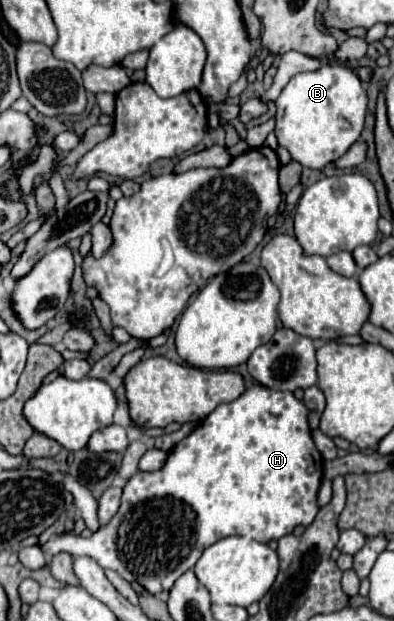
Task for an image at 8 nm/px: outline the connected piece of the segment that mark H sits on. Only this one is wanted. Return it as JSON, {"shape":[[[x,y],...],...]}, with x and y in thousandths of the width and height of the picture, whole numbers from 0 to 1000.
{"shape":[[[640,618],[624,625],[624,631],[599,641],[594,647],[579,647],[579,651],[558,651],[548,654],[548,660],[538,667],[528,667],[472,705],[462,705],[426,731],[421,738],[421,747],[401,757],[401,760],[350,760],[340,770],[330,770],[315,783],[315,795],[310,795],[310,815],[305,821],[294,824],[294,831],[259,850],[249,853],[244,860],[234,860],[228,866],[208,866],[208,863],[193,863],[193,860],[162,860],[162,863],[147,863],[147,866],[127,866],[117,876],[96,876],[107,882],[107,889],[132,899],[137,892],[147,889],[173,889],[183,895],[223,895],[223,899],[239,899],[259,915],[274,915],[274,918],[289,918],[299,921],[315,934],[325,937],[350,937],[360,940],[381,957],[401,957],[411,950],[431,950],[442,934],[452,928],[462,928],[472,918],[482,918],[503,899],[513,895],[513,889],[538,879],[543,873],[574,866],[574,863],[624,863],[624,866],[640,866],[650,873],[670,873],[680,876],[685,870],[711,870],[716,863],[726,860],[741,860],[741,853],[751,847],[782,847],[797,831],[807,828],[807,812],[802,812],[802,795],[807,795],[807,786],[812,786],[812,773],[817,773],[817,734],[812,728],[802,725],[797,718],[797,709],[787,702],[787,689],[782,689],[782,657],[772,654],[766,644],[751,644],[741,631],[706,631],[706,628],[685,628],[675,622],[660,622],[660,618]]]}

